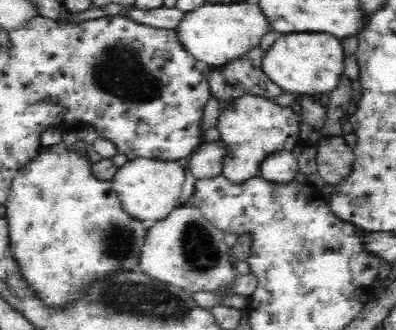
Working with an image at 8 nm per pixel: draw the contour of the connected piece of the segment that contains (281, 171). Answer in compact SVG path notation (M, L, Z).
M280 150L264 158L260 165L260 177L270 183L290 183L294 175L298 173L298 161L296 153Z

